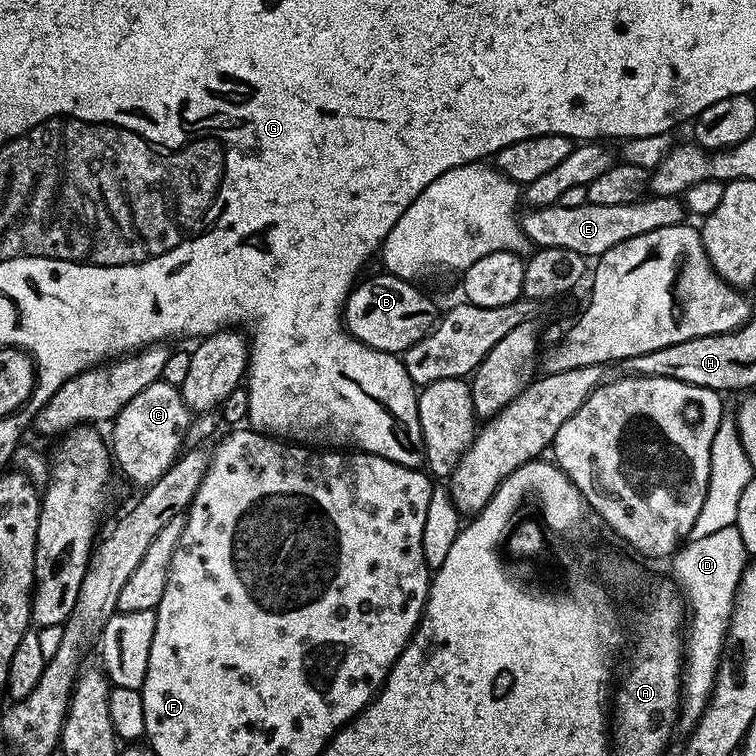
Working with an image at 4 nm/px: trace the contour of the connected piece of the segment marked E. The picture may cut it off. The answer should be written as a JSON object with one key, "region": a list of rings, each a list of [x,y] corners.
{"region":[[[649,194],[643,200],[626,206],[594,206],[590,203],[582,206],[551,204],[545,208],[528,208],[525,213],[525,216],[523,213],[519,217],[519,221],[529,245],[536,248],[562,246],[562,250],[574,250],[586,258],[599,258],[606,250],[610,250],[630,238],[638,238],[638,234],[650,234],[650,230],[662,230],[666,226],[678,226],[685,223],[686,220],[685,201],[680,196],[658,196],[655,194]]]}

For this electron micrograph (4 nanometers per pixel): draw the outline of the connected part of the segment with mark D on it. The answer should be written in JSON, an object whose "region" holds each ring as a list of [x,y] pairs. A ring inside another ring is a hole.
{"region":[[[733,526],[715,531],[706,538],[689,539],[676,549],[670,563],[671,579],[686,605],[684,679],[678,724],[681,729],[691,730],[699,722],[712,696],[716,671],[724,654],[724,641],[728,639],[728,623],[734,610],[736,591],[750,557],[746,546],[742,546],[742,534],[738,534]]]}

